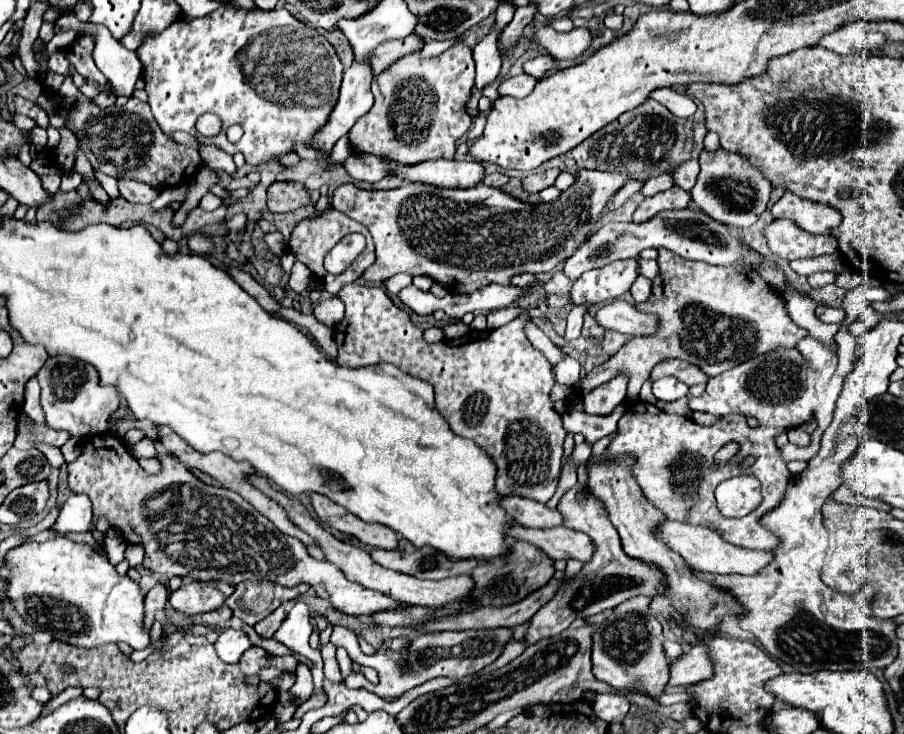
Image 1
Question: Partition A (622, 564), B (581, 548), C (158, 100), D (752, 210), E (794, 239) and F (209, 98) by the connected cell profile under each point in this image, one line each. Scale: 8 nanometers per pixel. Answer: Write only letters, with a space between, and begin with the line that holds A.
A
B
C F
D
E

